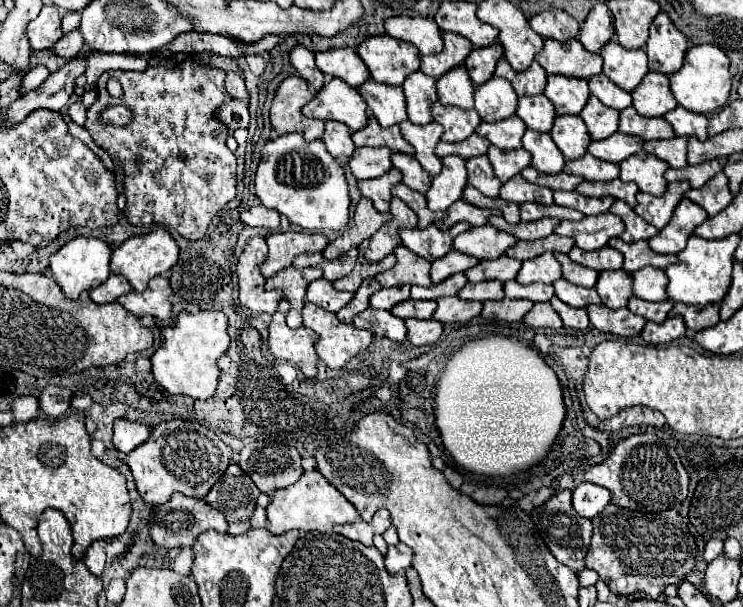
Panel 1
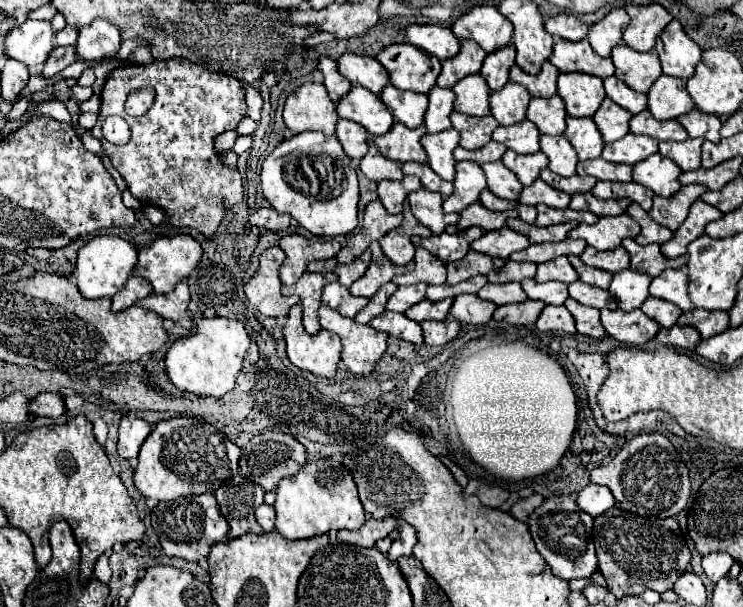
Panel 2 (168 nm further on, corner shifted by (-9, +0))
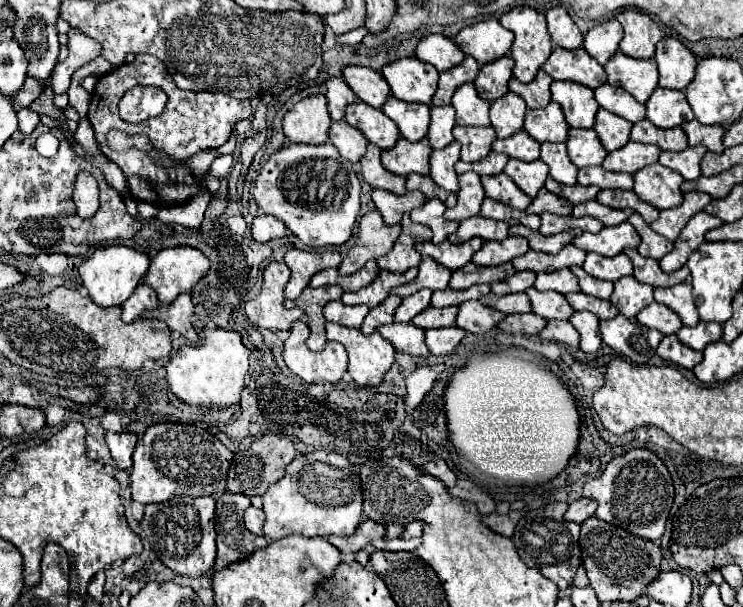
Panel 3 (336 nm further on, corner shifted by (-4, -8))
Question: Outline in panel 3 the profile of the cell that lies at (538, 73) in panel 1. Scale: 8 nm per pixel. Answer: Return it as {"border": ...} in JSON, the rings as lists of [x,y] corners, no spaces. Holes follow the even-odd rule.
{"border":[[[539,70],[537,78],[529,84],[523,84],[517,78],[511,78],[509,80],[509,90],[519,94],[527,102],[529,108],[545,108],[551,102],[551,92],[549,92],[551,82],[553,80],[547,76],[547,72]]]}

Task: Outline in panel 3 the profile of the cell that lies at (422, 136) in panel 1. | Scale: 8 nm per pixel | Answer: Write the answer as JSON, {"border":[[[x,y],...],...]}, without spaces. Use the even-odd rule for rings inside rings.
{"border":[[[451,142],[449,146],[441,148],[441,150],[433,150],[429,164],[431,164],[431,172],[429,176],[433,178],[433,182],[449,192],[457,192],[459,184],[457,184],[457,174],[453,170],[453,164],[459,160],[459,150],[461,144],[459,142]]]}

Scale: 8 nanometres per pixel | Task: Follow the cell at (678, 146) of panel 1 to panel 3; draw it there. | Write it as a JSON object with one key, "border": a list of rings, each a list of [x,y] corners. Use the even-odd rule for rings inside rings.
{"border":[[[689,146],[681,152],[661,152],[659,162],[675,172],[679,172],[685,180],[697,180],[701,176],[701,168],[699,162],[703,158],[703,154],[707,152],[705,146]]]}

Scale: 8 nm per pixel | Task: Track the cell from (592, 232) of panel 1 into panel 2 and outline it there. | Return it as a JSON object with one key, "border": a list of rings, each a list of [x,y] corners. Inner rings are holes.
{"border":[[[628,214],[620,216],[606,216],[600,218],[596,224],[578,224],[570,230],[570,238],[582,238],[588,246],[596,250],[614,250],[620,246],[624,238],[636,238],[640,234],[640,226]]]}

